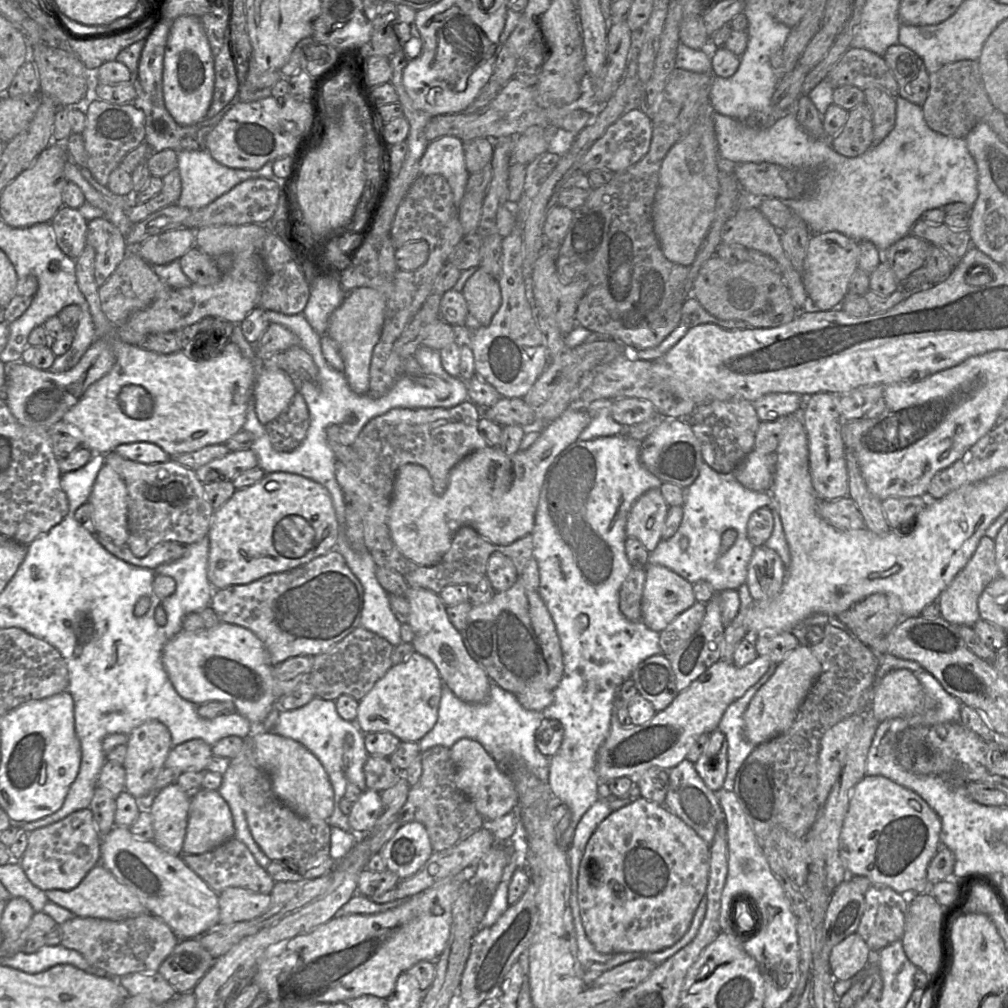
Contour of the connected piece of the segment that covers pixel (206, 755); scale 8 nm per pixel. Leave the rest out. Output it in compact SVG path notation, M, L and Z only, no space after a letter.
M192 739L170 750L164 767L173 768L179 773L187 771L204 772L213 756L212 747L201 739Z

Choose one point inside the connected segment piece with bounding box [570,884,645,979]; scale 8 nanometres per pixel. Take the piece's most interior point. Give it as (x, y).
(592, 963)

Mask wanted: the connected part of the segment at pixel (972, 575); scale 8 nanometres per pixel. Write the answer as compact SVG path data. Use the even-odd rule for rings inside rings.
M984 535L968 563L941 593L938 599L940 615L952 624L973 626L980 619L978 610L979 596L999 575L995 560L995 541Z

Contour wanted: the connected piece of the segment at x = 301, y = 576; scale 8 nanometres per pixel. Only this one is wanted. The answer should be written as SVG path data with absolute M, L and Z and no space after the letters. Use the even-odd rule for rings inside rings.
M337 551L250 584L215 590L211 607L221 623L244 627L263 643L273 666L297 656L323 654L360 627L363 587Z

